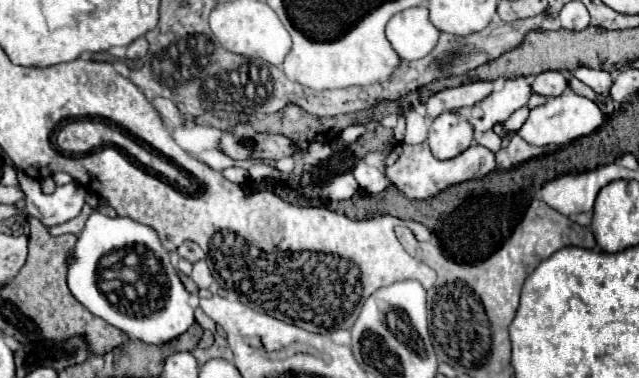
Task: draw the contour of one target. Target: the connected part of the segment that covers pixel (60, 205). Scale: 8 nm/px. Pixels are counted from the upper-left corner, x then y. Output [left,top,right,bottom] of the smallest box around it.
[17,170,87,226]

